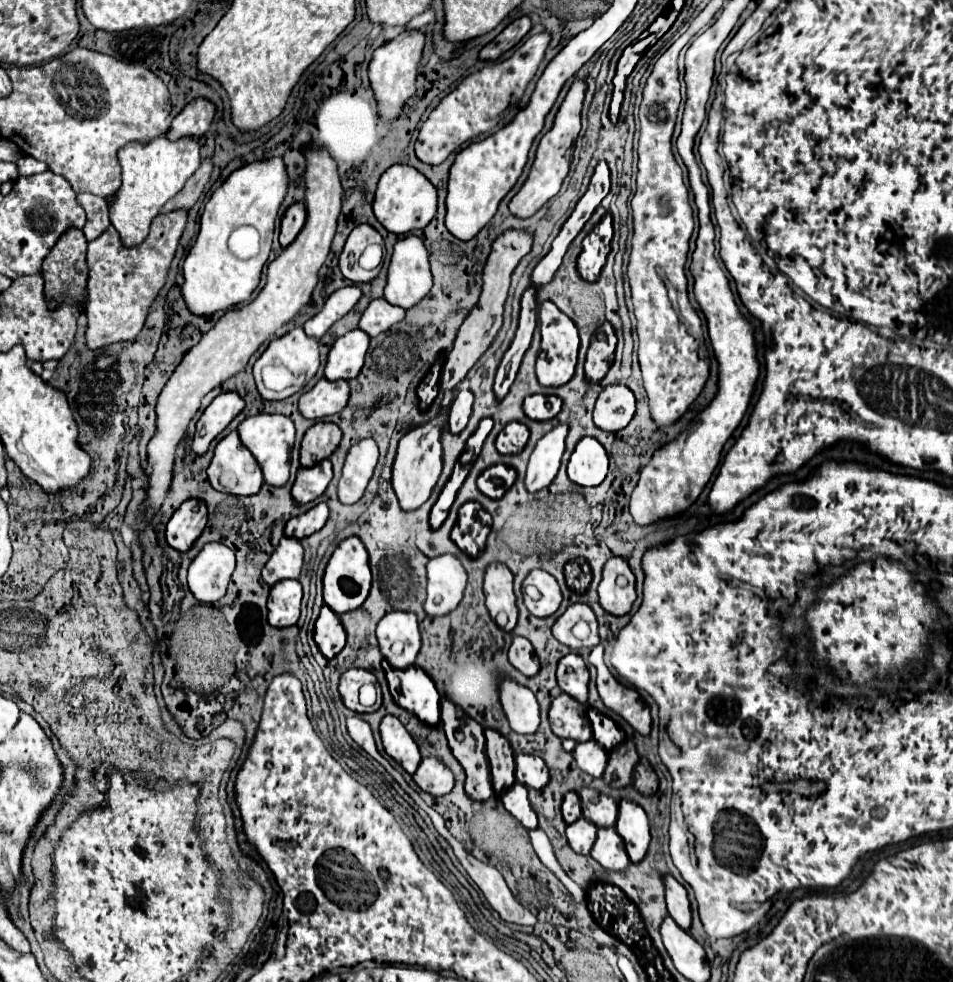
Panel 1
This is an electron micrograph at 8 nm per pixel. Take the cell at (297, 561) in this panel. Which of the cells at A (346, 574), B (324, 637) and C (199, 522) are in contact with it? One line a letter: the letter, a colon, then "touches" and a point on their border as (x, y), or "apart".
A: apart
B: apart
C: apart

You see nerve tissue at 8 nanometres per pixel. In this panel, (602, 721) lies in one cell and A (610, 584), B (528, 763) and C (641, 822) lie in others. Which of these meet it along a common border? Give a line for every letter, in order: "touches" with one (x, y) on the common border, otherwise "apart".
A: apart
B: apart
C: apart

